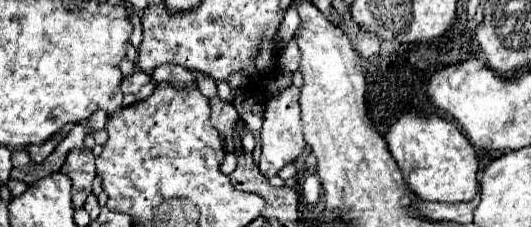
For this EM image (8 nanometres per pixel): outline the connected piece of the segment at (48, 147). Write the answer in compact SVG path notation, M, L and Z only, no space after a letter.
M57 134L57 136L53 136L51 140L47 140L47 142L39 144L39 146L29 146L27 152L29 152L31 160L33 160L33 162L43 162L43 160L55 150L55 146L59 144L59 140L61 140L61 136Z

